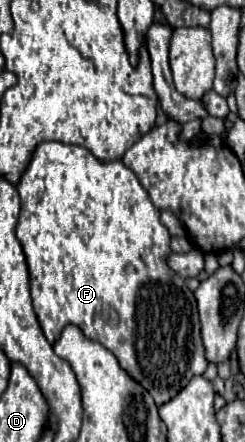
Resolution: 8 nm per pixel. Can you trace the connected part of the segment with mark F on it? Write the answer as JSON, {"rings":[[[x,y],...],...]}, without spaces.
{"rings":[[[45,141],[45,143],[39,143],[35,147],[31,161],[29,161],[27,169],[23,171],[19,183],[17,183],[17,189],[19,189],[19,197],[21,197],[21,215],[19,215],[19,223],[17,223],[17,239],[23,245],[23,253],[25,253],[27,267],[29,267],[33,307],[35,307],[37,319],[39,319],[41,329],[43,329],[45,337],[49,339],[49,343],[53,343],[59,337],[59,333],[63,331],[63,327],[67,323],[81,327],[83,333],[89,339],[99,341],[103,347],[107,347],[111,353],[115,353],[115,357],[119,359],[123,369],[127,369],[127,373],[131,373],[131,377],[135,377],[153,395],[157,405],[167,403],[171,397],[175,397],[179,393],[179,389],[183,389],[189,383],[189,379],[193,375],[201,375],[207,369],[209,361],[205,359],[197,301],[195,301],[193,293],[189,291],[189,287],[183,283],[183,279],[179,279],[177,273],[167,267],[165,259],[171,253],[171,247],[169,247],[171,235],[169,235],[167,227],[161,223],[159,211],[151,203],[147,191],[143,189],[137,175],[129,167],[125,167],[121,161],[103,163],[97,157],[93,157],[93,153],[87,151],[81,145],[65,145],[65,143],[59,143],[59,141]]]}

